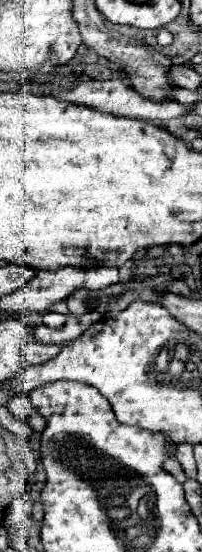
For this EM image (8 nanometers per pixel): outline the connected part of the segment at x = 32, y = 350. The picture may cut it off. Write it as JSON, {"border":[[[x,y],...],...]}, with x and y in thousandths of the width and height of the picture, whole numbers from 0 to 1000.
{"border":[[[153,618],[114,632],[114,647],[144,661],[203,661],[213,654],[243,654],[252,647],[272,647],[272,639],[292,639],[292,632],[302,632],[302,625],[223,625],[223,621]]]}

